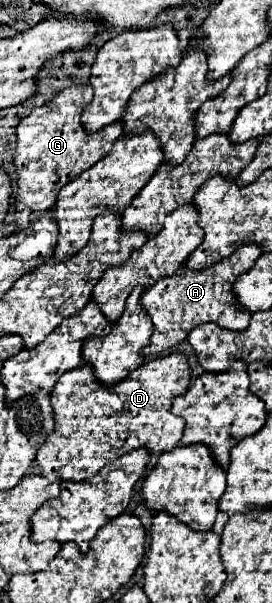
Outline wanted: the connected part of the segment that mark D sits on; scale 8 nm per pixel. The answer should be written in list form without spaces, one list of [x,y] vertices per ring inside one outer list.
[[[183,352],[153,358],[113,386],[99,382],[89,364],[65,372],[51,392],[55,430],[41,444],[35,458],[43,476],[79,482],[93,478],[107,462],[135,448],[145,446],[149,452],[173,450],[181,440],[185,420],[171,414],[169,408],[171,400],[189,388],[189,382],[191,368]]]

